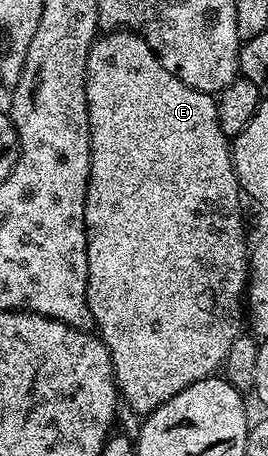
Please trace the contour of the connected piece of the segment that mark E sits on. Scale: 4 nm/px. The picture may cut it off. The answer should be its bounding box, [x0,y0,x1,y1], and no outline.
[85,30,249,418]

